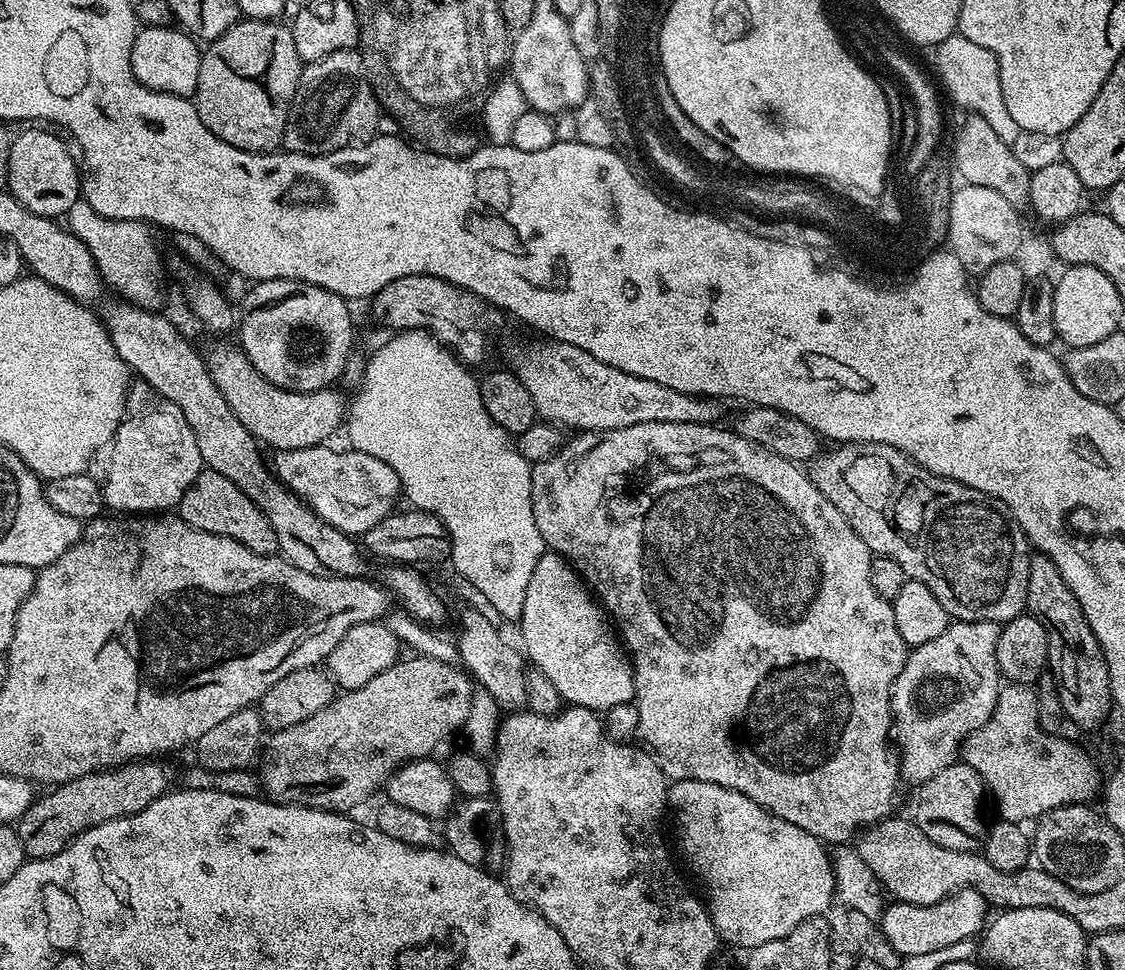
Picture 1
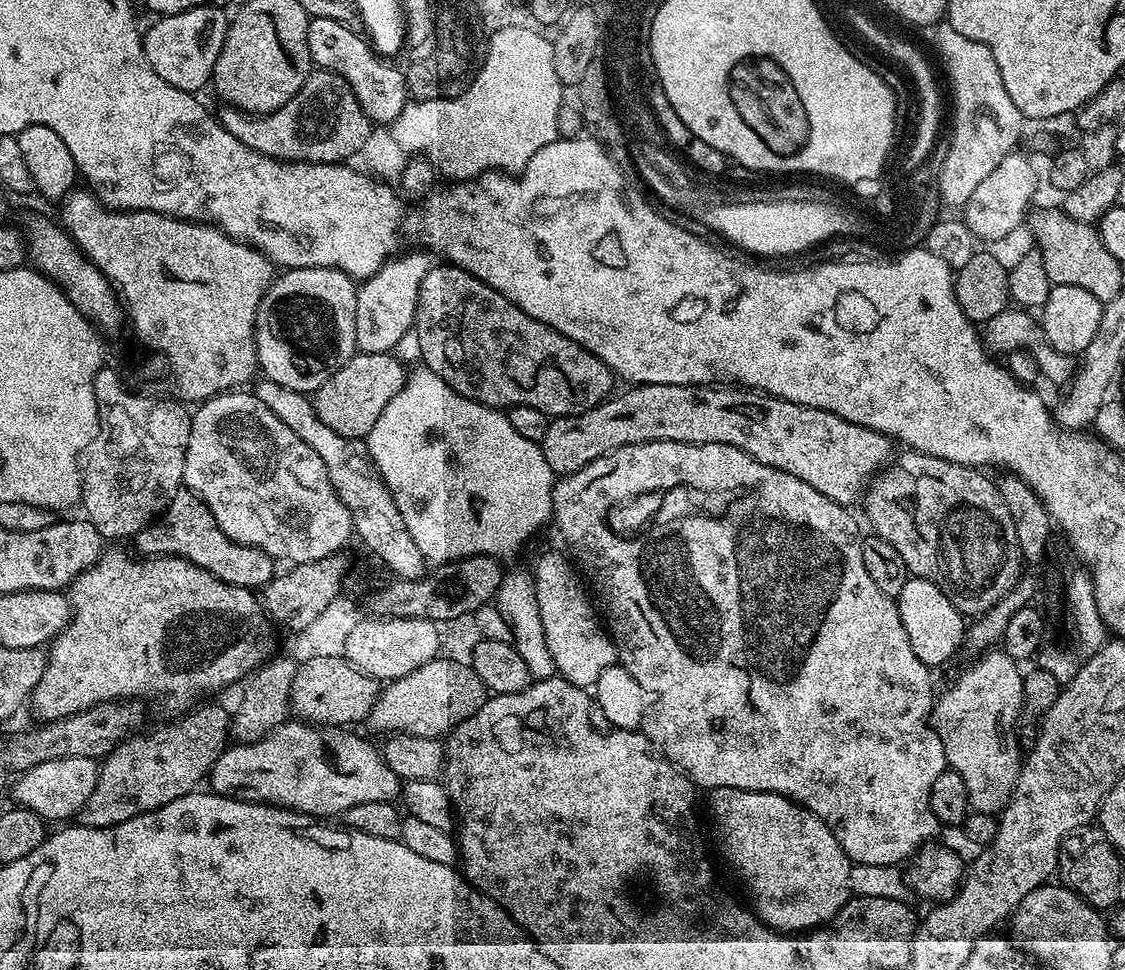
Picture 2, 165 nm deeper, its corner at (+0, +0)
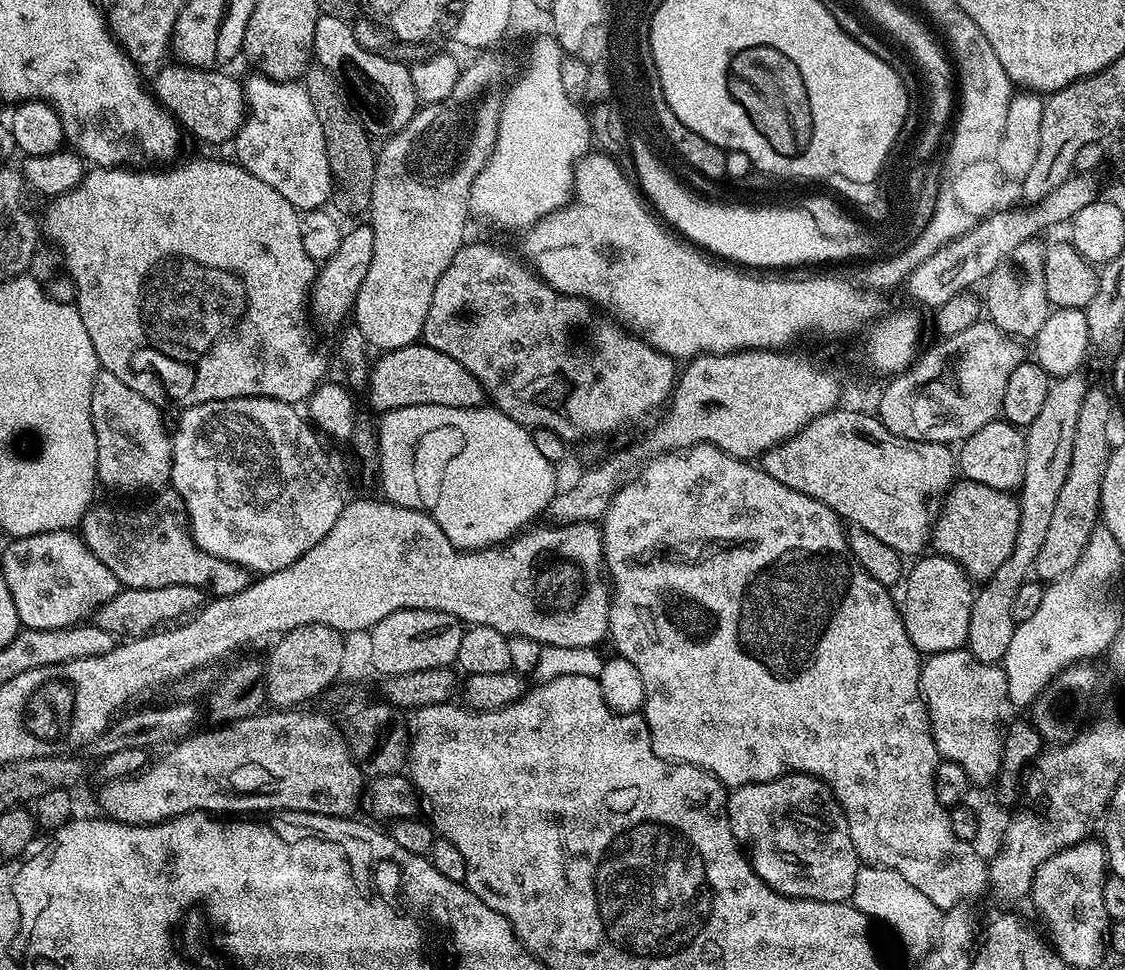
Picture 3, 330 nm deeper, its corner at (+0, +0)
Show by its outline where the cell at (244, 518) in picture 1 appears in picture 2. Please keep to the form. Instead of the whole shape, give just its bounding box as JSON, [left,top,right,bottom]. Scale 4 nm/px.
[134,486,278,590]

